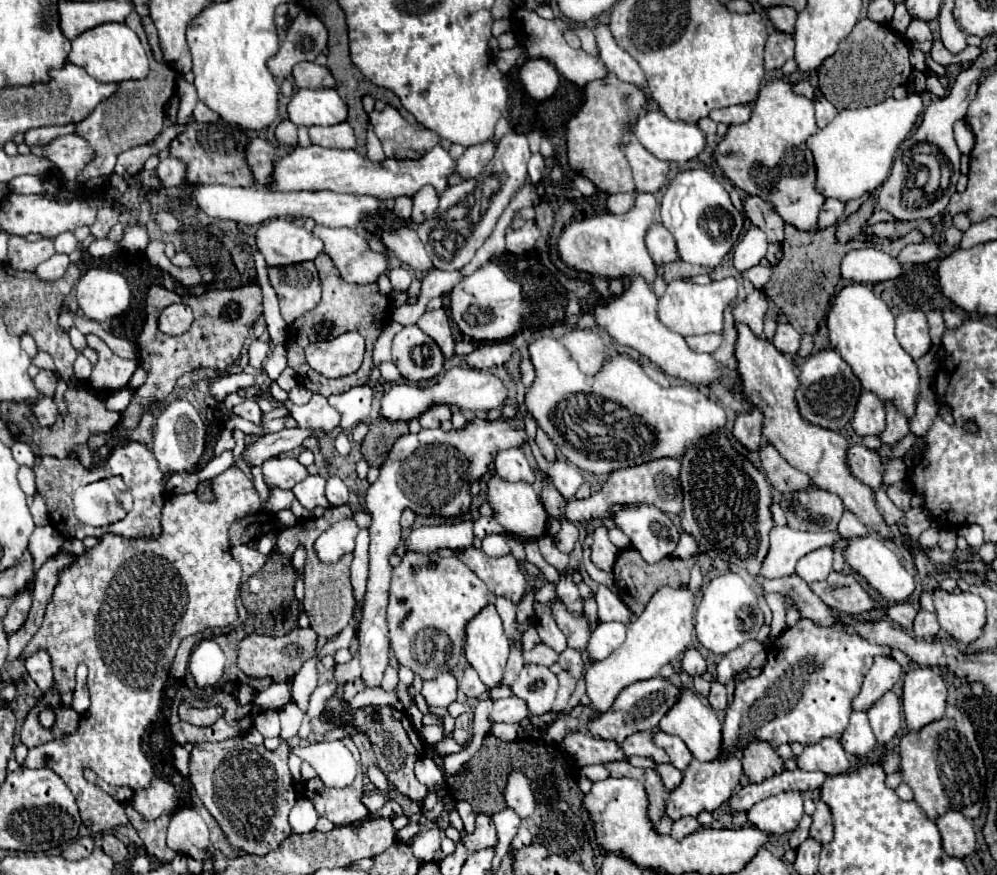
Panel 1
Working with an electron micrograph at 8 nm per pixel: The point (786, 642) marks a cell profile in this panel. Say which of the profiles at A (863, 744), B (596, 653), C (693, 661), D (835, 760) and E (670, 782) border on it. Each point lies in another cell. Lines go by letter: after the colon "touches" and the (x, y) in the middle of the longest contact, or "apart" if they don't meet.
A: touches (846, 726)
B: apart
C: apart
D: touches (821, 739)
E: touches (680, 782)

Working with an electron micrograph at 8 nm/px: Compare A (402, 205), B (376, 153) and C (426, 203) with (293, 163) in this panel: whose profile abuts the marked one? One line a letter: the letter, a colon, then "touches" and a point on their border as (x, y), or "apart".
A: touches (403, 195)
B: touches (375, 161)
C: touches (425, 185)

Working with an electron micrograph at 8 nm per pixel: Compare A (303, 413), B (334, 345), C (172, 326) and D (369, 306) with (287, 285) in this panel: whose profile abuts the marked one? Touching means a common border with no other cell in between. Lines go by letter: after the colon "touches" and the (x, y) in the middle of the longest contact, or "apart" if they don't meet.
A: apart
B: apart
C: apart
D: touches (320, 298)

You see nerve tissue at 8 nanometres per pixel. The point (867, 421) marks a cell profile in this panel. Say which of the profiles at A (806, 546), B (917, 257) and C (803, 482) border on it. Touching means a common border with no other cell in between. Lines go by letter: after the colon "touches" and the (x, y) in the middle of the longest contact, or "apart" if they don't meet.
A: apart
B: apart
C: apart

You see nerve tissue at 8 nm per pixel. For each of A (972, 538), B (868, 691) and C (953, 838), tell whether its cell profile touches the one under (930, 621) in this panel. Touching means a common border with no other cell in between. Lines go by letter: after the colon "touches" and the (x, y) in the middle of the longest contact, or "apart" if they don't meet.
A: apart
B: apart
C: apart

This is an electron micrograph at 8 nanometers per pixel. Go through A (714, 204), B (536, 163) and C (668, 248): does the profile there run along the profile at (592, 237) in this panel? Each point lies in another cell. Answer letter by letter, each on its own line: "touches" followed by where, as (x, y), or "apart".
A: touches (658, 207)
B: apart
C: touches (648, 250)

